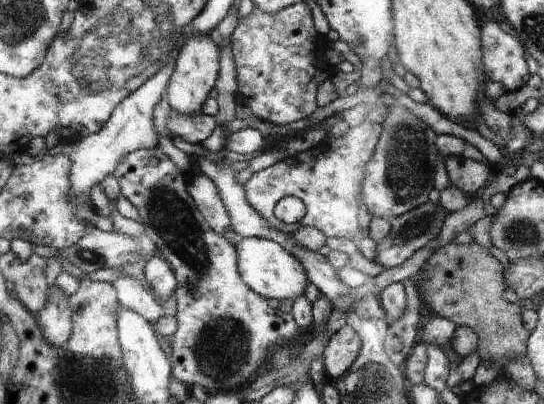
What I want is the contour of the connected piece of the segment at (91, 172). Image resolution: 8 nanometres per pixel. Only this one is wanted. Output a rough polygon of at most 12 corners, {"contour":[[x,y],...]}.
{"contour":[[174,60],[117,105],[100,132],[47,154],[72,159],[80,217],[109,232],[91,193],[120,160],[158,145],[153,122]]}

